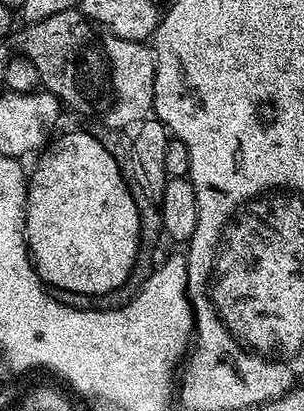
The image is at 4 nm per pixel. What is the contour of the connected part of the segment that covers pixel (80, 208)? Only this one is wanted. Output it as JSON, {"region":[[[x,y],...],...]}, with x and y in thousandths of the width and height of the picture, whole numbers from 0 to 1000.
{"region":[[[247,316],[237,326],[207,326],[194,338],[188,336],[151,358],[151,365],[158,363],[155,377],[118,399],[115,416],[109,411],[99,416],[89,445],[86,574],[102,633],[115,642],[115,659],[128,664],[128,674],[141,679],[158,698],[178,701],[184,708],[224,706],[234,715],[365,715],[388,696],[414,691],[418,674],[428,672],[431,655],[444,647],[444,625],[457,618],[464,582],[457,574],[451,496],[431,474],[431,457],[421,436],[411,431],[408,406],[405,414],[391,406],[388,389],[352,367],[352,355],[332,338],[309,336],[306,328],[283,326],[273,316]]]}

